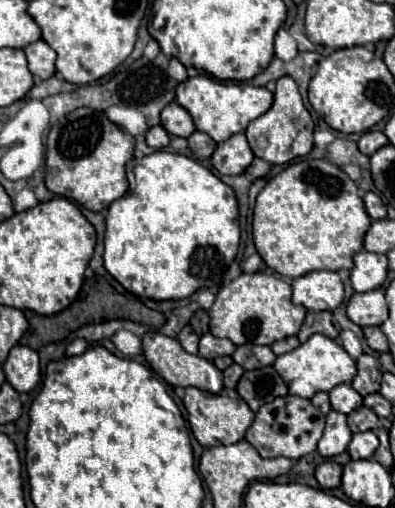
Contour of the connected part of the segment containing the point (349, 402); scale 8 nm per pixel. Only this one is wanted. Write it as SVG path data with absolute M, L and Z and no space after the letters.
M338 384L330 390L330 404L336 412L350 414L352 410L362 406L362 396L350 384Z

